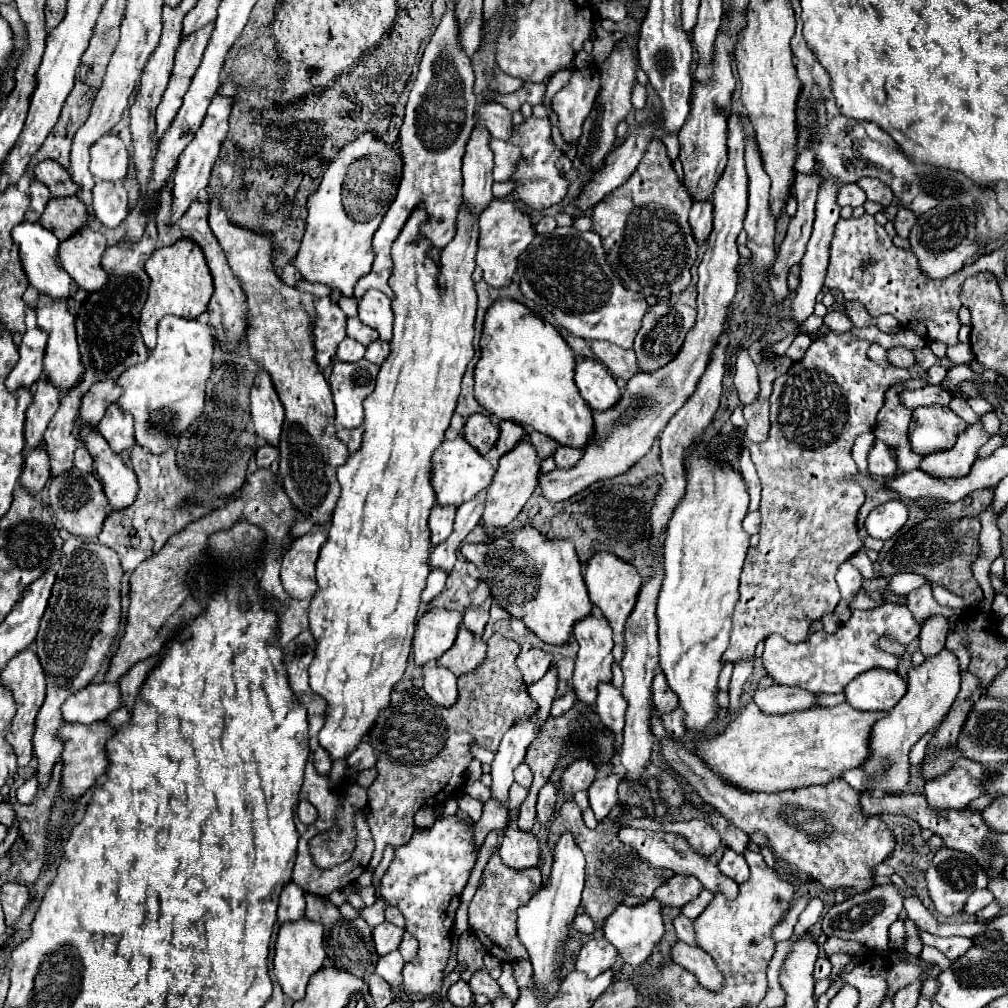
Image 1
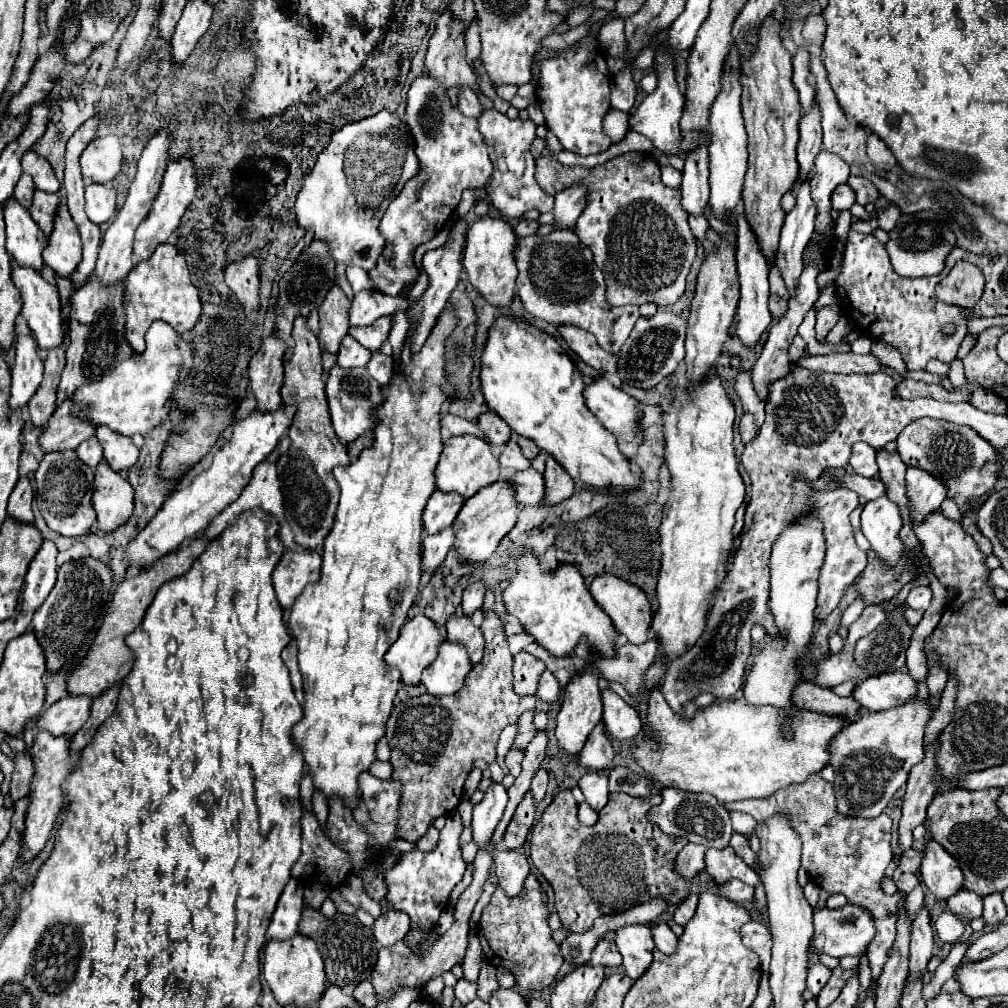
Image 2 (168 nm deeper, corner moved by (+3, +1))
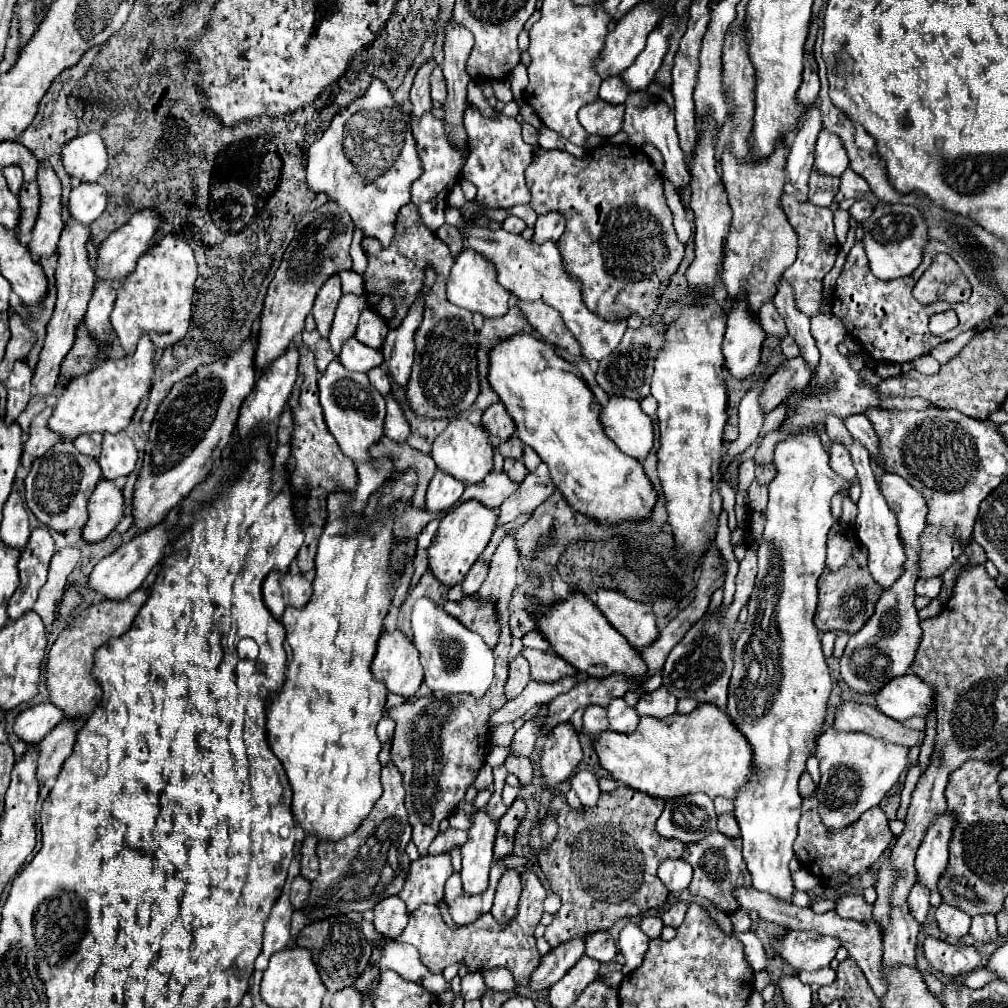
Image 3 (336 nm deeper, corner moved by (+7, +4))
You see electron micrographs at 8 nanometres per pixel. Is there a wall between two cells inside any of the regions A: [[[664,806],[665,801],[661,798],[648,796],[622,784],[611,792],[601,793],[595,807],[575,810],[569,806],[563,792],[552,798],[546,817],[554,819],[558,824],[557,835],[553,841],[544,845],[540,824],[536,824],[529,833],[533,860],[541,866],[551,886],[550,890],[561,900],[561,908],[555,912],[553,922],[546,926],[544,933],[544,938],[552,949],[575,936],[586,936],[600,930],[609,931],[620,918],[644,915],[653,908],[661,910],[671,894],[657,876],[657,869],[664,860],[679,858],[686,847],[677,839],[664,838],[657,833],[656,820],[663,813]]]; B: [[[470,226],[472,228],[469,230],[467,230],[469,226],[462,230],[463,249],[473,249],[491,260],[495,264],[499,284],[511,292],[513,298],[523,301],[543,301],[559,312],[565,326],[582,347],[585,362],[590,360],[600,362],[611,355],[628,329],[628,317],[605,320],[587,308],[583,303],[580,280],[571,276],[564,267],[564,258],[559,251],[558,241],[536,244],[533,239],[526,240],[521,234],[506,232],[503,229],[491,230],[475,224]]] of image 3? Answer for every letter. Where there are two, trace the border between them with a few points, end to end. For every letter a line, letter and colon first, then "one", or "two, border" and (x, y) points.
A: one
B: one

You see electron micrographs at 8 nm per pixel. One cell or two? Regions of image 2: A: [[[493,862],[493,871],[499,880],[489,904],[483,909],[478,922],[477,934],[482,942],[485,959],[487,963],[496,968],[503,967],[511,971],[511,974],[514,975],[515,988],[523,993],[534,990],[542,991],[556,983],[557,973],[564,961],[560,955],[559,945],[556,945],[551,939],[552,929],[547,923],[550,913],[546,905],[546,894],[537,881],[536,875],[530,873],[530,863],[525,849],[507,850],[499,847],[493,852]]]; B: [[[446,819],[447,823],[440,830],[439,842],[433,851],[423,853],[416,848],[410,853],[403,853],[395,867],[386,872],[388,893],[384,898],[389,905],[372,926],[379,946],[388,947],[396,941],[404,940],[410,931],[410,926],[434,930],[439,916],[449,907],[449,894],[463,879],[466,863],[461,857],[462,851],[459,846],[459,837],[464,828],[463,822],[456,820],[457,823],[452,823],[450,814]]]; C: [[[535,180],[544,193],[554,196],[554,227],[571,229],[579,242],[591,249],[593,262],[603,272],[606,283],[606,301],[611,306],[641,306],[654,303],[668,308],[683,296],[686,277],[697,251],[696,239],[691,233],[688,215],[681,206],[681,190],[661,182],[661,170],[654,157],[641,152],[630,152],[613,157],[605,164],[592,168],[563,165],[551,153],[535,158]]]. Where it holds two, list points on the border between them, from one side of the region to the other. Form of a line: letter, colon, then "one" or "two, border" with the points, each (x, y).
A: two, border (530, 874), (525, 878), (520, 892), (513, 897), (505, 894), (497, 884)
B: two, border (388, 905), (402, 910), (409, 917), (410, 925)
C: two, border (554, 196), (565, 187), (575, 184), (580, 184), (585, 188), (585, 204), (572, 230)

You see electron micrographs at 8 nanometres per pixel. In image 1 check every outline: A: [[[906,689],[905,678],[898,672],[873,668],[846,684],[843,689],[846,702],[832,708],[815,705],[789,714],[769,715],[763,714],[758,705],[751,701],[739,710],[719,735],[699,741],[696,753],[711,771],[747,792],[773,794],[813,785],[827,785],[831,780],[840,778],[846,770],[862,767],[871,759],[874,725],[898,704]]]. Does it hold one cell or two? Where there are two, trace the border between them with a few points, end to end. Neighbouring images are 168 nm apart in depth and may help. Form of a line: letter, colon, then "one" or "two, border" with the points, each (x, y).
A: two, border (845, 703), (847, 702), (855, 709), (880, 710), (884, 713)

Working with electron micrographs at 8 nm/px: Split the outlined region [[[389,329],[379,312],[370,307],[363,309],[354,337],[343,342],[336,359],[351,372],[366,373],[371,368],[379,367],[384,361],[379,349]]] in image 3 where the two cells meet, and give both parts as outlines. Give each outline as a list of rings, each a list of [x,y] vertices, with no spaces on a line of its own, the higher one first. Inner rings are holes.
[[[368,307],[368,309],[363,309],[363,312],[361,312],[354,338],[365,346],[380,349],[389,329],[388,324],[379,315],[379,312],[375,312],[375,310]]]
[[[354,337],[347,338],[343,342],[336,359],[339,359],[339,362],[346,370],[359,373],[366,373],[371,368],[379,367],[384,361],[379,349],[365,346]]]

